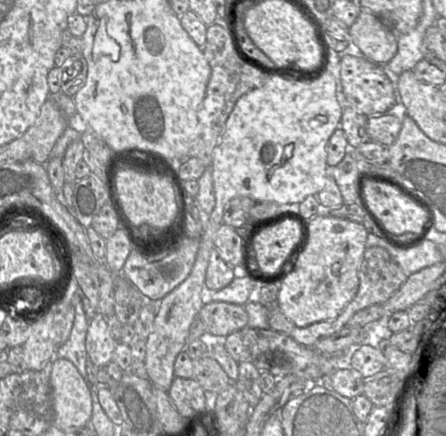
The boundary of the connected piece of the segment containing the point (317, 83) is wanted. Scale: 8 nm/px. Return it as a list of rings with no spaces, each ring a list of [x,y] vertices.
[[[324,73],[319,79],[312,82],[289,81],[277,76],[267,76],[265,82],[258,88],[244,94],[235,104],[230,113],[223,134],[215,146],[209,169],[213,179],[213,188],[216,203],[226,205],[237,197],[248,197],[256,202],[274,202],[278,204],[299,204],[305,198],[316,195],[326,185],[329,165],[327,163],[327,144],[331,135],[340,126],[343,108],[336,97],[334,78],[329,73]]]

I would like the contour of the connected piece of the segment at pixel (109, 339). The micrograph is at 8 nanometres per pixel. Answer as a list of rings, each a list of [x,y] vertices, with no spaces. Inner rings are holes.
[[[94,317],[88,324],[86,351],[91,362],[104,366],[112,362],[116,340],[104,317]]]

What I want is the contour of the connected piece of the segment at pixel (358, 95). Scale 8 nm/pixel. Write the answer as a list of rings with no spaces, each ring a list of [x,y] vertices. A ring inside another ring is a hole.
[[[349,55],[342,57],[340,61],[339,76],[341,79],[342,91],[347,101],[349,102],[349,106],[366,117],[384,114],[396,102],[397,75],[392,73],[390,70],[387,71],[386,74],[382,66],[367,58],[358,58]]]

